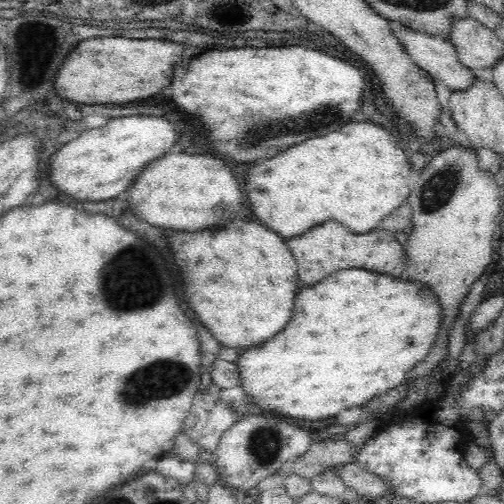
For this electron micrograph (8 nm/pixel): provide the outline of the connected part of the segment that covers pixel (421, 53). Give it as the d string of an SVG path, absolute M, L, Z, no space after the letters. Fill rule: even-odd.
M396 22L391 23L391 27L394 36L398 39L409 58L414 61L416 66L425 70L434 81L444 83L452 91L462 91L474 82L476 70L464 66L459 61L458 53L449 39L418 32Z

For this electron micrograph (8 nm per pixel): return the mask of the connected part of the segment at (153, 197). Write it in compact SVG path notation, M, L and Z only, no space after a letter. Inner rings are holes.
M168 154L154 164L148 164L140 174L128 188L130 206L140 220L146 220L152 226L198 232L200 228L228 224L234 220L234 214L244 208L244 192L232 168L214 156Z

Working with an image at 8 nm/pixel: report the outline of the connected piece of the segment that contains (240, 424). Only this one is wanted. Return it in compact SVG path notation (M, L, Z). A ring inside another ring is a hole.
M250 414L241 416L220 438L216 454L214 456L214 469L219 474L220 483L230 488L248 492L250 488L256 488L257 484L266 477L273 475L276 471L286 468L294 462L298 456L310 450L312 437L304 428L289 424L288 421L280 419L280 416L272 414Z

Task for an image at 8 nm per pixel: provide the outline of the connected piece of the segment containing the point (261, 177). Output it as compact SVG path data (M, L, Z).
M350 122L336 132L318 136L306 142L300 142L270 160L264 160L252 166L246 174L246 192L252 206L252 212L274 232L284 238L300 236L312 226L326 220L338 220L346 229L356 234L374 230L386 216L390 216L404 200L410 196L408 180L412 168L406 152L398 146L394 136L382 126L370 122Z

